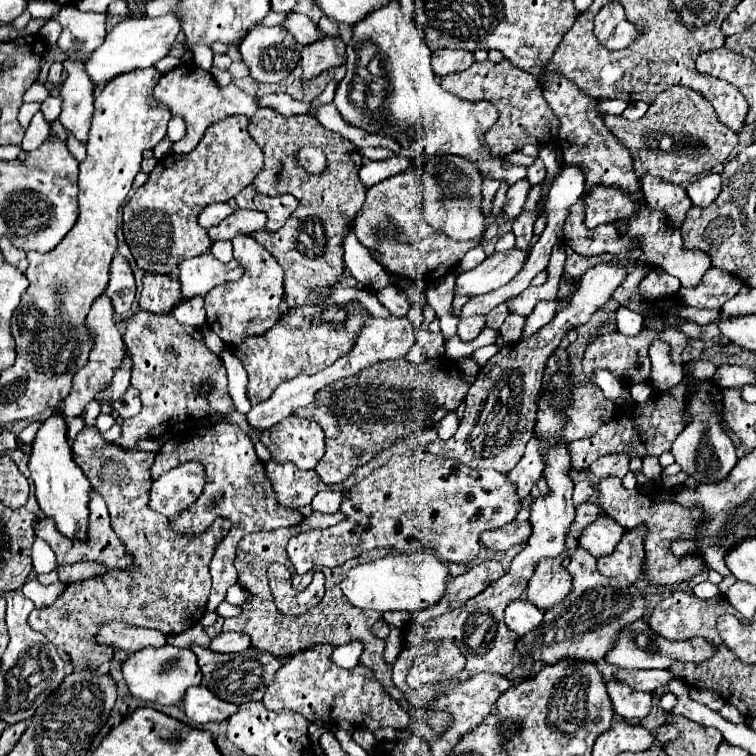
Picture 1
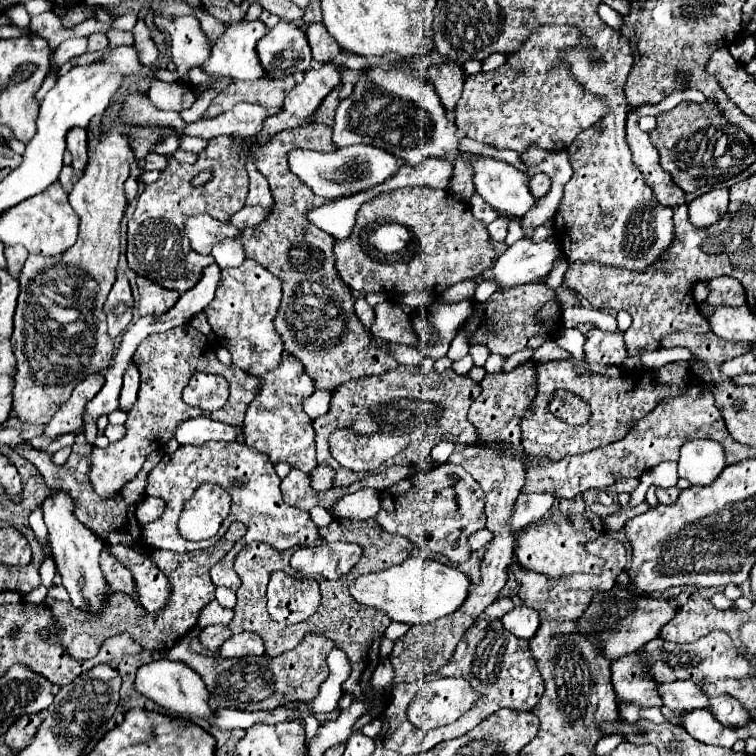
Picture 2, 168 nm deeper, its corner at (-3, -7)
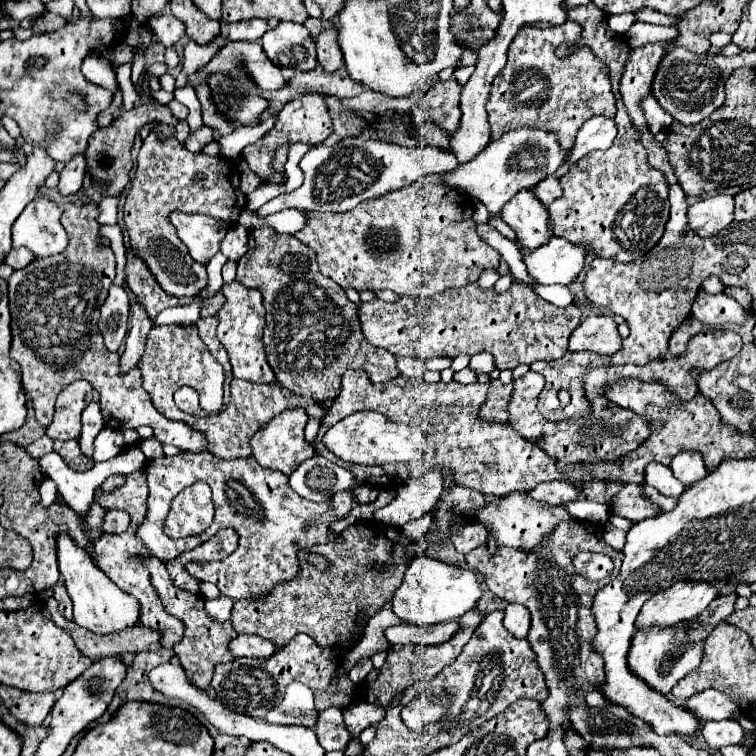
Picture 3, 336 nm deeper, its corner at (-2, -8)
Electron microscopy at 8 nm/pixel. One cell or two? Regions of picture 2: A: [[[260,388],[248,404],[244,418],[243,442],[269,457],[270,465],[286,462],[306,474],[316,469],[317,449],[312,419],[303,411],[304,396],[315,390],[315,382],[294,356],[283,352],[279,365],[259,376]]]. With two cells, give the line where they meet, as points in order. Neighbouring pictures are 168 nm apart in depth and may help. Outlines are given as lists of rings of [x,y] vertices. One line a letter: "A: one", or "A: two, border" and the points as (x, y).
A: one

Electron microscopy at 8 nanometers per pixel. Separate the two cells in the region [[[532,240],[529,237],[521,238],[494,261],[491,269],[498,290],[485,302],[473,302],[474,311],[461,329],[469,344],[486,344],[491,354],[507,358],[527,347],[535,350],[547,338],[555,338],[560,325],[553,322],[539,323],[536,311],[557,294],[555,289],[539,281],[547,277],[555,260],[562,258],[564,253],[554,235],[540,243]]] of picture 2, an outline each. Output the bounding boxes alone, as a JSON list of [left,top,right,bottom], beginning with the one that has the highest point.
[[491,235,564,290],[461,283,560,357]]

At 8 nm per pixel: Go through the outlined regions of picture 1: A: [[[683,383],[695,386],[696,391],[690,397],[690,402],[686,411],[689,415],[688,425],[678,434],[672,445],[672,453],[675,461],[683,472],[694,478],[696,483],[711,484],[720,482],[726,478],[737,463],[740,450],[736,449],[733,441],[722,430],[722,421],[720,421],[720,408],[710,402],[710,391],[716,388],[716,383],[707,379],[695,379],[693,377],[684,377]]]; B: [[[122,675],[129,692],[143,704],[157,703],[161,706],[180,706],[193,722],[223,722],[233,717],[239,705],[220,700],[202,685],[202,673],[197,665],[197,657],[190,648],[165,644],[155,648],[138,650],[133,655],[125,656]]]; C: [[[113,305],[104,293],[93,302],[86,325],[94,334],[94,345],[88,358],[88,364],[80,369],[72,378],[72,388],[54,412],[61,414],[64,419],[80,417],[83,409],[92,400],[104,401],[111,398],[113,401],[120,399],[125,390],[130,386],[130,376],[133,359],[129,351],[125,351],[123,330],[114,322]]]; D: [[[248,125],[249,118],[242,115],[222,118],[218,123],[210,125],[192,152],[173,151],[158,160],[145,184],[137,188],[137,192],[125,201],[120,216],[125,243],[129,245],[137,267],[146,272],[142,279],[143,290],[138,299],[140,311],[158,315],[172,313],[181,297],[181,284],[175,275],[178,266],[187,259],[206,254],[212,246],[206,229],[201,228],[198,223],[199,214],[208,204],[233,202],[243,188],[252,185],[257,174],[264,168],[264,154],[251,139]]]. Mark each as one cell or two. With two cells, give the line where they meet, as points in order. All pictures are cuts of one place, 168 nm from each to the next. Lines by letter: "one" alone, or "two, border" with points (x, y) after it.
A: one
B: two, border (201, 685), (198, 684), (190, 687), (184, 693), (180, 705)
C: two, border (125, 351), (116, 365), (109, 383), (95, 398)
D: two, border (146, 273), (160, 273), (174, 274)

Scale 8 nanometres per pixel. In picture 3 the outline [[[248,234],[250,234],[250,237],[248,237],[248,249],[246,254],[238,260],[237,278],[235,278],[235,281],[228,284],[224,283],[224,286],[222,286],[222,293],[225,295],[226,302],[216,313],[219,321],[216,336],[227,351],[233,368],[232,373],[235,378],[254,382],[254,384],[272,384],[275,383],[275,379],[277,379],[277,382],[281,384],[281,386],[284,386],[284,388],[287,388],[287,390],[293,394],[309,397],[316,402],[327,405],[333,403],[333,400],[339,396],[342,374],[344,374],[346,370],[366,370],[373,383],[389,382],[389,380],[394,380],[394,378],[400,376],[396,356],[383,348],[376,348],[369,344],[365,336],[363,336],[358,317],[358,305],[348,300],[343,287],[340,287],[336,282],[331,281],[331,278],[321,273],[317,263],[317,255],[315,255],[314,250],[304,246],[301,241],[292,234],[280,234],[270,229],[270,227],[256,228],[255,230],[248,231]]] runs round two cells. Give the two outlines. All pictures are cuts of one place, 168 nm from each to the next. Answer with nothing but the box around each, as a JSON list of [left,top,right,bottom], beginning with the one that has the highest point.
[[235,227,400,404],[216,281,275,384]]

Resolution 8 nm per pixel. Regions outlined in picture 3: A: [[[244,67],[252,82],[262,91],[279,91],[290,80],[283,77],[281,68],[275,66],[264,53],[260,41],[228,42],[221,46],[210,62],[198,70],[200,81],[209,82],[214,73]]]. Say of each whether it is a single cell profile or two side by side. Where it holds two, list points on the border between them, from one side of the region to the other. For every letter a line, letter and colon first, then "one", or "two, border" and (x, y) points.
A: one

